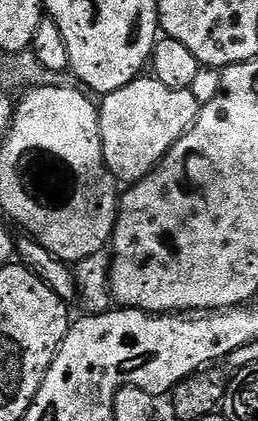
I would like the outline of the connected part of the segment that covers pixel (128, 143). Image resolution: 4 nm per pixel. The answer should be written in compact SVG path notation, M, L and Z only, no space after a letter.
M139 78L120 90L105 93L98 109L106 169L115 181L126 186L144 179L158 166L168 150L194 125L200 107L196 91L173 89L156 78L146 79Z

